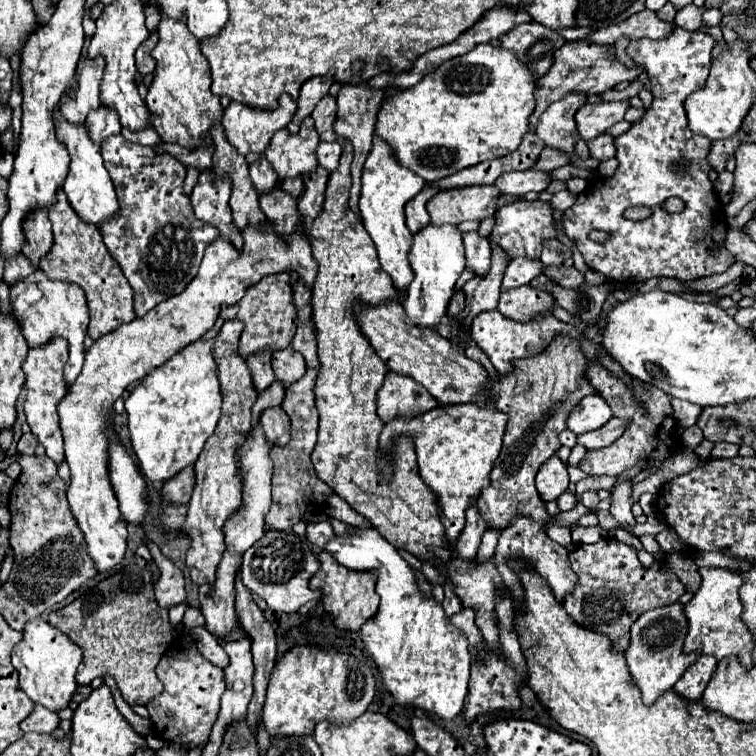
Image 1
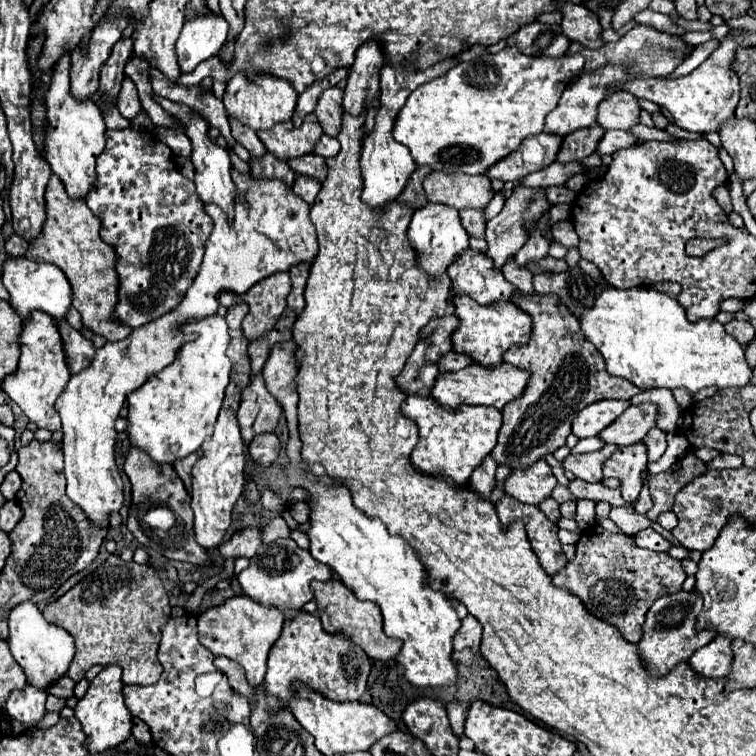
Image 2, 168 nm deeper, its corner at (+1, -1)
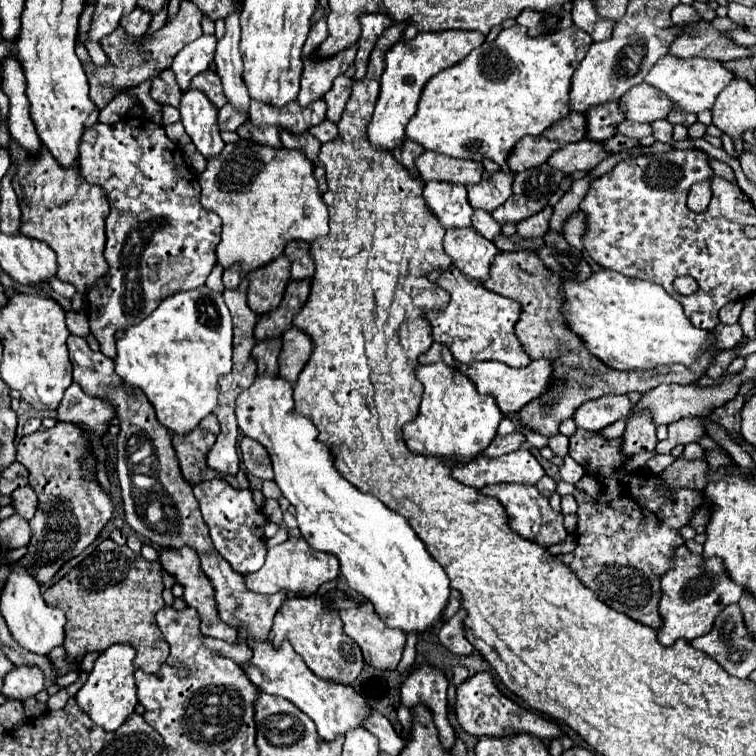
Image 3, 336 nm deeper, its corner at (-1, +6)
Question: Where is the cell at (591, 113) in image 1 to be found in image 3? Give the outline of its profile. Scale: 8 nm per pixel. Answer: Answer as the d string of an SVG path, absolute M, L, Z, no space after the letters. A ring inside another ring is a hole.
M646 82L630 88L618 102L630 122L654 122L666 118L666 114L674 110L672 104L668 104L668 98Z

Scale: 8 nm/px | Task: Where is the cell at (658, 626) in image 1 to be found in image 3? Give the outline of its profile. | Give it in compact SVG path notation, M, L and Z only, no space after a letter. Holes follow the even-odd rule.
M680 546L676 550L676 568L666 572L662 578L662 598L658 604L662 626L658 630L658 642L674 644L678 638L690 642L698 636L708 634L716 616L740 598L740 586L732 584L728 576L724 576L724 566L720 560L708 560L708 564L700 564L700 556L690 554L686 546Z

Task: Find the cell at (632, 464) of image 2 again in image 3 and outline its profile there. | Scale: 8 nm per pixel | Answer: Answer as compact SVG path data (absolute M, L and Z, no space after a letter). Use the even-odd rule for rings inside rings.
M646 412L630 414L626 430L622 434L620 452L624 456L634 456L638 452L652 452L656 444L658 444L658 438L656 438L656 426L652 418Z

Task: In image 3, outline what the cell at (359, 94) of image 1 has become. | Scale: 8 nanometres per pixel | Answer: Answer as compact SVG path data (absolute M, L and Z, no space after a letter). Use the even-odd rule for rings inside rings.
M364 14L364 18L360 18L362 22L362 34L360 34L360 40L358 40L358 54L356 54L356 74L354 74L354 80L360 80L364 78L366 74L366 66L368 66L368 58L370 58L370 52L376 44L376 40L382 36L382 32L386 28L390 28L394 22L390 16L386 14Z

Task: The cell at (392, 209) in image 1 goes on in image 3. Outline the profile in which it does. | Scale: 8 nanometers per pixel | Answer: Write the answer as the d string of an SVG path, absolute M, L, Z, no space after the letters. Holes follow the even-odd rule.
M448 30L448 32L420 32L410 42L396 42L386 52L386 68L380 80L380 94L374 108L374 116L368 124L368 140L376 150L392 152L404 144L404 128L416 112L416 100L424 84L438 72L454 66L466 58L474 48L484 42L484 34L468 30Z

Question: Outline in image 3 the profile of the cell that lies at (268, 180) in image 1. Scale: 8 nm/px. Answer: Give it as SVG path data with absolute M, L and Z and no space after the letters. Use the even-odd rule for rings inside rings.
M240 10L226 18L226 34L218 40L214 54L216 74L222 80L222 88L230 106L238 112L250 112L250 96L242 82L242 58L240 58Z

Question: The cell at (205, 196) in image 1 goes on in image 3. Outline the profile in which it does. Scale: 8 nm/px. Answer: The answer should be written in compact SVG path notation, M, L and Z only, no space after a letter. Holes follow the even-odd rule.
M192 90L184 92L178 110L182 114L182 124L198 152L202 152L208 160L212 156L218 156L224 148L224 140L220 138L216 124L218 108L204 96L204 92Z

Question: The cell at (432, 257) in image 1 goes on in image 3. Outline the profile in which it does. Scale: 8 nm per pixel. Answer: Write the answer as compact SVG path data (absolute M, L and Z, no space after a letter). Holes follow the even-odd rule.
M426 182L424 200L444 228L470 226L472 208L466 198L466 188L460 188L456 184Z

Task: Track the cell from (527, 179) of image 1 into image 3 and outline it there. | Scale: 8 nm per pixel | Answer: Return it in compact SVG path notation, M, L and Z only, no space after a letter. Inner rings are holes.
M580 140L556 150L548 158L548 164L556 170L562 170L564 174L574 174L578 170L592 170L606 156L608 152L602 148L602 144L592 144L592 140Z

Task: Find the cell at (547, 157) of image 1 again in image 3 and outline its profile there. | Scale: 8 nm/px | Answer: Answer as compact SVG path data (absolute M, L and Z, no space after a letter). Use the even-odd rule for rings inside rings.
M616 102L594 108L594 112L586 112L586 122L588 122L586 138L594 142L602 142L614 136L616 124L620 120L624 120L624 116L620 116L620 108L616 108Z

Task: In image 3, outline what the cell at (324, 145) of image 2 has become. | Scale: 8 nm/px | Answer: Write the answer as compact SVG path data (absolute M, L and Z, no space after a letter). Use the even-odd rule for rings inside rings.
M324 120L322 124L314 126L314 128L310 130L310 134L312 134L314 138L318 138L322 144L326 144L326 142L336 140L336 136L338 136L338 128L336 128L336 124L332 124L330 120Z

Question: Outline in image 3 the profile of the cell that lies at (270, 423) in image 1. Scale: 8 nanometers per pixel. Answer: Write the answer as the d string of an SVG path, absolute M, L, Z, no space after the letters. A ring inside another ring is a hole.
M244 436L242 442L240 442L240 452L242 452L244 466L252 476L262 478L262 480L272 480L274 472L272 472L270 454L260 442Z

